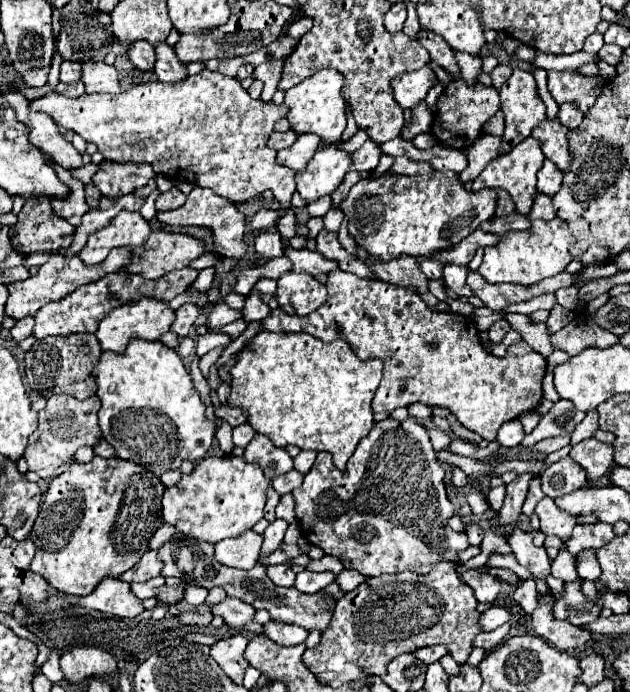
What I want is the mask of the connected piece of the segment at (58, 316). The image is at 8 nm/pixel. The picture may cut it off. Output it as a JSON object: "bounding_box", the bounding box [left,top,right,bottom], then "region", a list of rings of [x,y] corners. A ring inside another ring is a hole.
{"bounding_box":[34,268,198,340],"region":[[[180,268],[176,272],[168,272],[168,276],[162,276],[160,280],[144,280],[142,276],[130,274],[126,270],[120,272],[112,272],[96,282],[90,282],[86,286],[80,286],[78,290],[74,290],[70,296],[66,296],[64,300],[46,304],[44,308],[40,308],[40,312],[36,314],[36,326],[34,326],[34,336],[38,340],[46,338],[46,336],[56,336],[56,334],[72,334],[72,332],[96,332],[98,322],[116,306],[138,300],[142,296],[152,296],[152,298],[162,298],[162,300],[172,300],[176,294],[182,294],[184,290],[188,290],[192,286],[192,282],[196,280],[198,270],[196,268]]]}

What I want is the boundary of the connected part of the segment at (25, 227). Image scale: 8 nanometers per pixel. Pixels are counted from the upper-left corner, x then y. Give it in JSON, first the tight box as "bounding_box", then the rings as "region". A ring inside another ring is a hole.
{"bounding_box":[10,196,76,254],"region":[[[30,196],[18,214],[18,222],[10,228],[10,242],[12,242],[14,250],[20,254],[30,254],[30,252],[50,254],[50,252],[70,248],[70,244],[74,240],[74,230],[76,228],[68,220],[54,216],[48,196],[38,196],[38,198]]]}

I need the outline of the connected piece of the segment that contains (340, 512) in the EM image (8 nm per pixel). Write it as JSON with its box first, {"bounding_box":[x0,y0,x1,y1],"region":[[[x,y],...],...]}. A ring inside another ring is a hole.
{"bounding_box":[292,418,468,576],"region":[[[390,418],[376,422],[370,434],[360,440],[344,472],[336,470],[330,452],[320,452],[314,466],[304,476],[302,486],[296,488],[292,496],[304,538],[326,554],[344,560],[348,568],[364,576],[398,574],[406,570],[426,574],[434,562],[452,560],[456,564],[456,552],[468,548],[466,534],[458,534],[446,524],[454,514],[454,506],[446,498],[444,468],[434,456],[426,428],[414,418],[406,418],[404,422]]]}

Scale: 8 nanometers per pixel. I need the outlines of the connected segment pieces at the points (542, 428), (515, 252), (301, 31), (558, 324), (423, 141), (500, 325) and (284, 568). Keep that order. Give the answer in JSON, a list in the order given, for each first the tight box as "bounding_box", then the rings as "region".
[{"bounding_box":[522,400,584,448],"region":[[[558,400],[548,414],[542,416],[540,424],[536,430],[524,436],[522,446],[530,448],[534,444],[544,440],[544,438],[556,438],[556,436],[570,436],[572,430],[584,420],[584,412],[576,410],[572,402],[568,400]]]},{"bounding_box":[478,218,574,284],"region":[[[560,218],[554,220],[534,220],[528,230],[510,230],[506,232],[498,244],[484,248],[484,260],[478,268],[478,272],[490,282],[512,282],[512,284],[534,284],[548,276],[560,274],[566,270],[570,256],[570,246],[574,244],[574,236],[568,228],[568,224]]]},{"bounding_box":[290,16,312,40],"region":[[[302,16],[302,18],[296,20],[290,28],[294,28],[294,40],[300,40],[300,36],[304,36],[304,34],[312,28],[312,20],[308,20],[306,16]]]},{"bounding_box":[546,304,574,335],"region":[[[556,304],[550,311],[549,318],[546,322],[550,335],[561,330],[568,322],[574,319],[574,313],[567,311],[559,304]]]},{"bounding_box":[412,134,436,150],"region":[[[416,134],[412,138],[412,144],[416,148],[420,148],[420,150],[428,150],[428,148],[432,148],[436,144],[436,138],[432,134]]]},{"bounding_box":[488,318,510,342],"region":[[[502,318],[502,320],[494,322],[494,324],[488,328],[488,336],[490,336],[492,342],[500,342],[508,330],[510,330],[510,326],[508,326],[508,322]]]},{"bounding_box":[268,564,296,586],"region":[[[280,564],[280,566],[268,566],[268,578],[270,578],[276,586],[294,586],[296,574],[292,572],[292,566]]]}]

